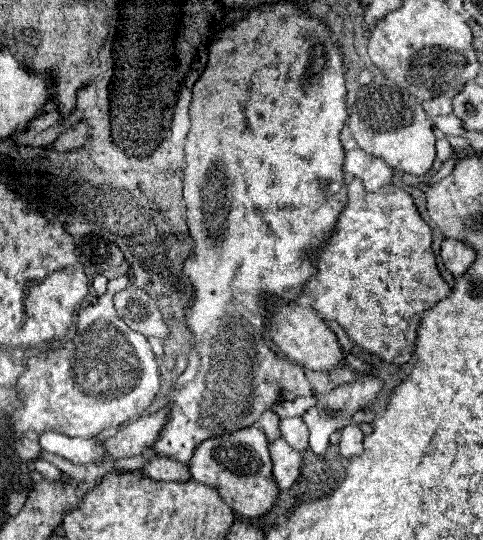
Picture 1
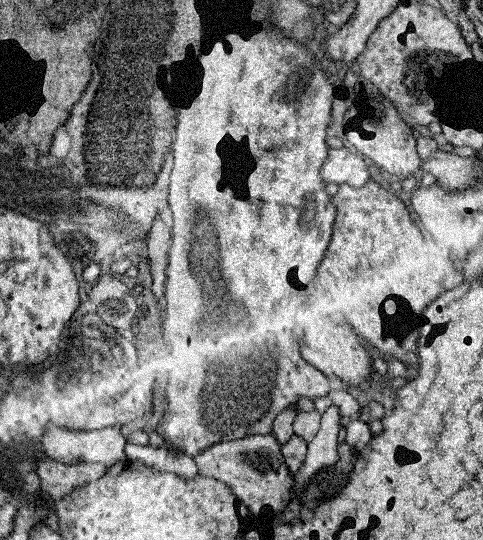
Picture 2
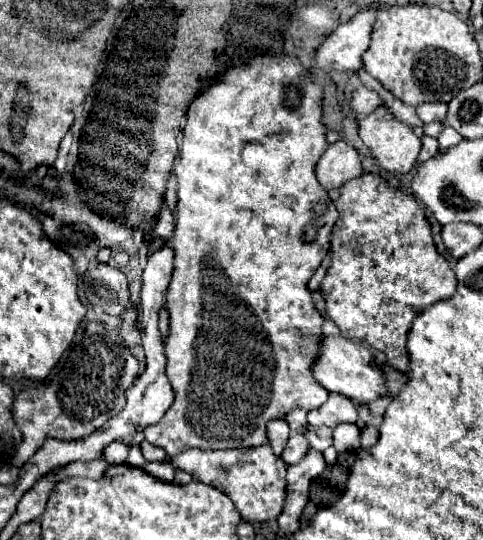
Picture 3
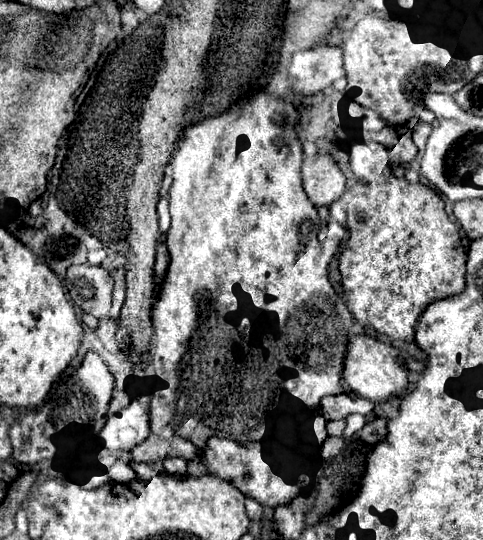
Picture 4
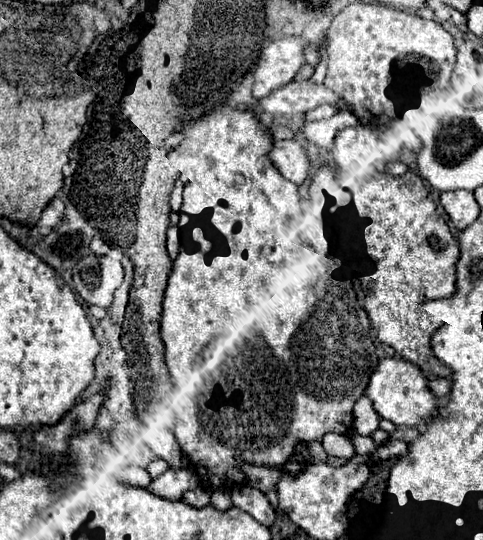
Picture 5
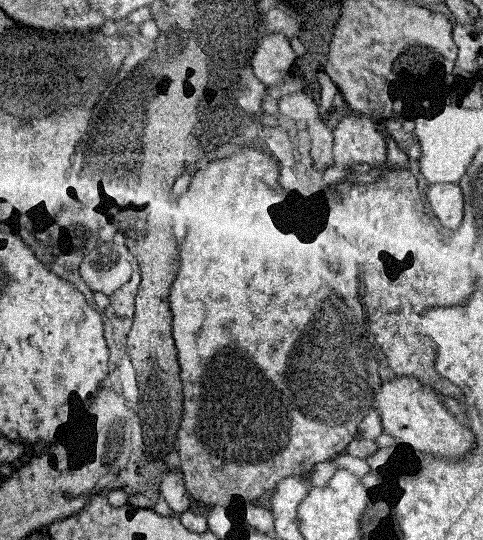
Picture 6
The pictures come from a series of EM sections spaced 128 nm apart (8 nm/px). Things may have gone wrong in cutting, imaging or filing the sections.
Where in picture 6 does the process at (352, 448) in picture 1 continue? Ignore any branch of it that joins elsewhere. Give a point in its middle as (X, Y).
(370, 428)

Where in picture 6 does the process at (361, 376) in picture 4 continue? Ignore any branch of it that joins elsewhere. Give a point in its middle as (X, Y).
(410, 411)

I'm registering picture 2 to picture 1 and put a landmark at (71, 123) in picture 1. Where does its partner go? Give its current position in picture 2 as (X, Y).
(63, 126)

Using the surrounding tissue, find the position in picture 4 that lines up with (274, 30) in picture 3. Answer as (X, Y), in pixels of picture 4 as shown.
(266, 42)

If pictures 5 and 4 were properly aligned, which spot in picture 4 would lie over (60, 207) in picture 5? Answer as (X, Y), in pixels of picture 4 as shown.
(47, 204)

